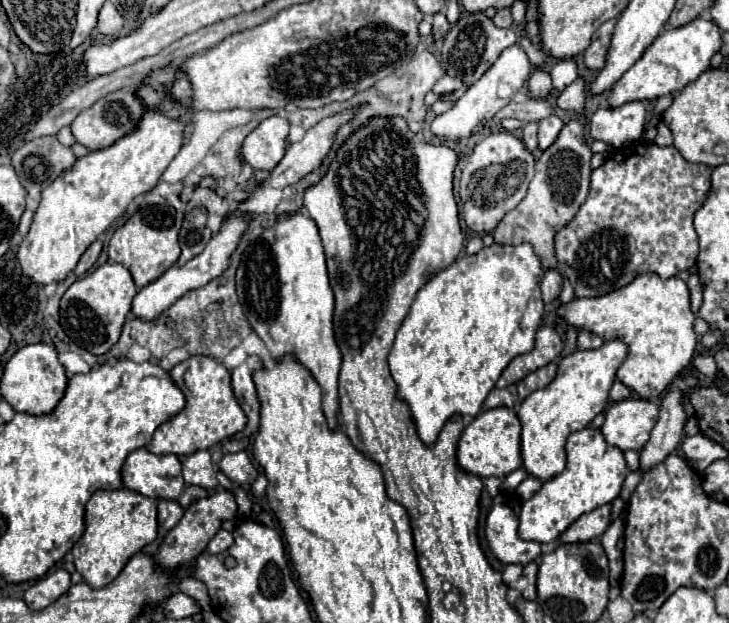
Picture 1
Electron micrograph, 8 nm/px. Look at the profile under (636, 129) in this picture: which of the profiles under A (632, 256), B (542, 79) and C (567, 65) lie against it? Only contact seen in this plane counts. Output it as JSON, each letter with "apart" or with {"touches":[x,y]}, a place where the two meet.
{"A":{"touches":[627,145]},"B":"apart","C":"apart"}

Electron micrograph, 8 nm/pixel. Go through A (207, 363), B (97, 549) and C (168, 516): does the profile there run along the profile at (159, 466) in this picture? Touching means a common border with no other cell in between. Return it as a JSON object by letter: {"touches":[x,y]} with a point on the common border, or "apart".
{"A":{"touches":[160,454]},"B":{"touches":[140,493]},"C":{"touches":[167,499]}}

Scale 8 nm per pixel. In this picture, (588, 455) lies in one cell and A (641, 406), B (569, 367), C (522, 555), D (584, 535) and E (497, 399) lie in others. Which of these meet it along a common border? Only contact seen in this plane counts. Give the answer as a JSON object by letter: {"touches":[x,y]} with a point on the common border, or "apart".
{"A":{"touches":[609,443]},"B":{"touches":[565,452]},"C":{"touches":[518,527]},"D":{"touches":[582,515]},"E":"apart"}

